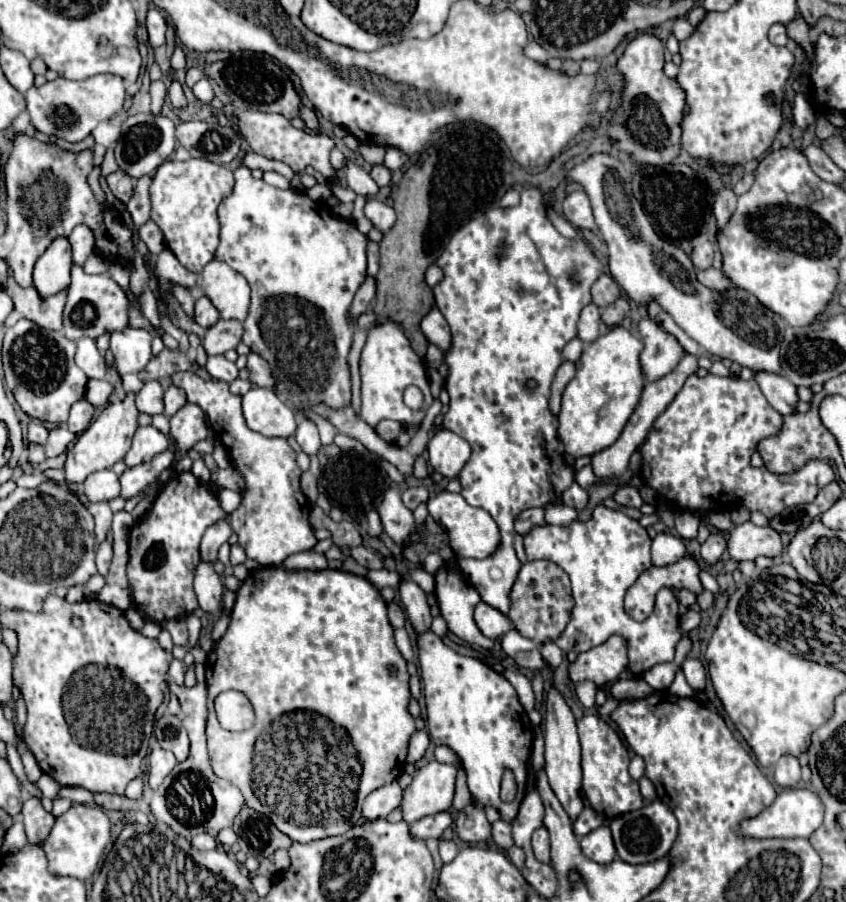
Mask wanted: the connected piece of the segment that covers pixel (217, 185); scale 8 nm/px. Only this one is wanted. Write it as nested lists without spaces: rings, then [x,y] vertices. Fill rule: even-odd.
[[[208,159],[166,161],[158,167],[152,187],[152,221],[158,223],[166,237],[166,247],[172,249],[176,259],[192,273],[200,273],[202,267],[214,259],[218,247],[218,203],[232,191],[234,177],[224,165],[210,163]]]

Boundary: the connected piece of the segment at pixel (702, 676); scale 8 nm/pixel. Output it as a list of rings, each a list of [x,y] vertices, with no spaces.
[[[686,659],[682,663],[682,671],[684,671],[686,681],[692,683],[694,689],[698,689],[698,691],[704,689],[704,685],[706,685],[706,669],[698,659]]]

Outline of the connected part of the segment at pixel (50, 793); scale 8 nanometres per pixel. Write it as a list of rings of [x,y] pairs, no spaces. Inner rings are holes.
[[[42,775],[40,779],[38,779],[38,789],[44,793],[44,797],[48,797],[48,799],[54,799],[54,797],[58,797],[58,791],[60,791],[60,785],[54,781],[54,779],[50,779],[48,775]]]

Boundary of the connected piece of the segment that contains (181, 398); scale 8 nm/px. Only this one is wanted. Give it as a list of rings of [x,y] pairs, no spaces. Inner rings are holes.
[[[170,385],[164,395],[164,415],[172,417],[182,405],[186,405],[186,393],[180,387]]]

